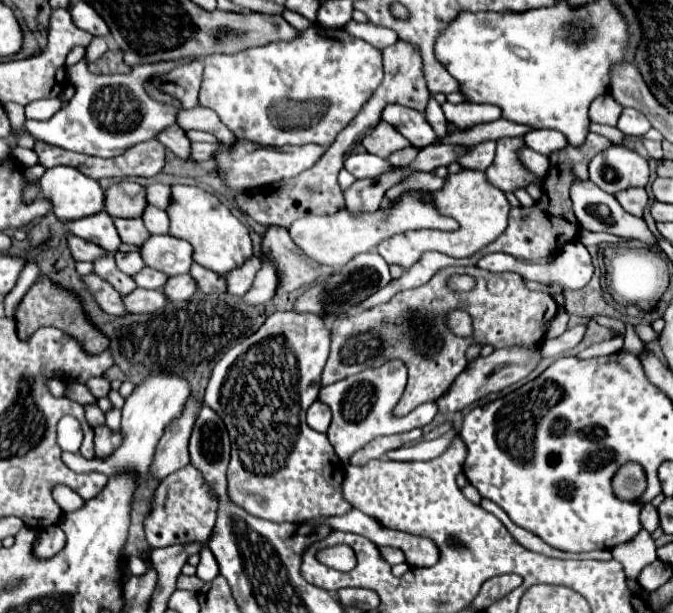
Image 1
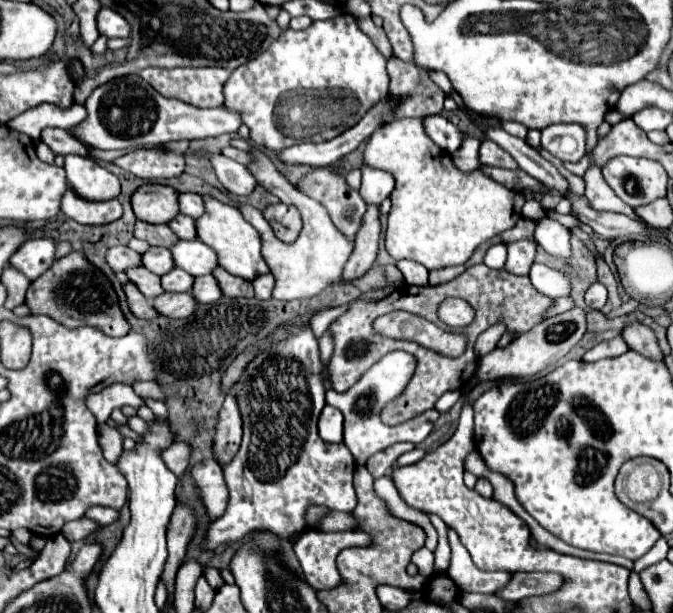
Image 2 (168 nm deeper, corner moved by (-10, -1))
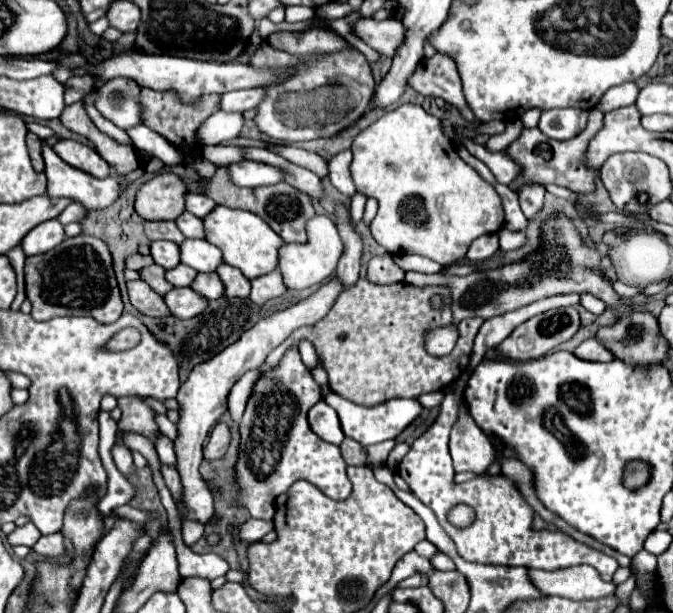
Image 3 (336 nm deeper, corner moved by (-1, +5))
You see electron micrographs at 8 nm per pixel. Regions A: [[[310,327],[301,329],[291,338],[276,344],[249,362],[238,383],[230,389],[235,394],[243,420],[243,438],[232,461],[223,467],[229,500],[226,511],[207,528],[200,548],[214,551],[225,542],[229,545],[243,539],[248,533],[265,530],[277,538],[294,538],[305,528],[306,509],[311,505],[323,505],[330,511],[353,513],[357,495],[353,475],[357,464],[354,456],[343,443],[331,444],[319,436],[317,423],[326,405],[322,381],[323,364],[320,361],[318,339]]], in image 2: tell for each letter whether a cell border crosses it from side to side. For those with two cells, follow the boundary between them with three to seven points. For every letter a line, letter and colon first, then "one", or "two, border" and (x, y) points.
A: one

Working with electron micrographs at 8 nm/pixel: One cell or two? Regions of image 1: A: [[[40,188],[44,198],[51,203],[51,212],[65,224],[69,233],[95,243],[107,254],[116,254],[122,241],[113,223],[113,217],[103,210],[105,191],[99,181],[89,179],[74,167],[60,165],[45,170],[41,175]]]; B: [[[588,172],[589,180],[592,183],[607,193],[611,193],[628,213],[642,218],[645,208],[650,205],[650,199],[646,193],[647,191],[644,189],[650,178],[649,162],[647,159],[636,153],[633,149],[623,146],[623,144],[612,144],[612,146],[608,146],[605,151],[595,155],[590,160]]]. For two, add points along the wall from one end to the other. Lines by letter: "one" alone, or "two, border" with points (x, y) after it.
A: two, border (103, 210), (82, 218), (69, 220), (65, 224)
B: two, border (643, 188), (629, 186), (612, 195)

